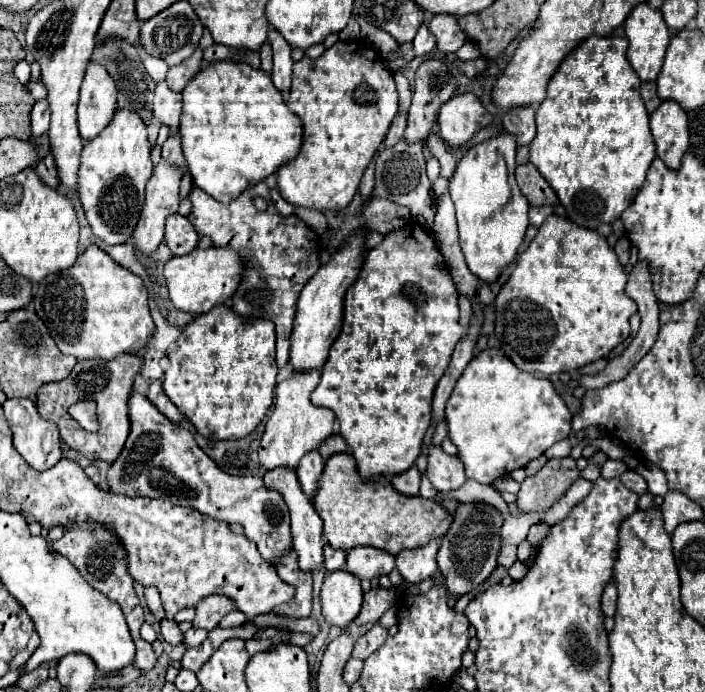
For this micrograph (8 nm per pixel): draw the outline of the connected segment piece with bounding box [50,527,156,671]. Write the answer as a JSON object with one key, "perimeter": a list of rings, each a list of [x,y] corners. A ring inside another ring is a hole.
{"perimeter":[[[98,527],[94,531],[68,529],[68,531],[64,531],[64,535],[58,541],[52,541],[50,547],[56,553],[64,555],[94,589],[98,589],[100,593],[104,593],[108,599],[116,601],[122,607],[122,611],[126,615],[126,621],[128,621],[128,627],[130,627],[130,633],[134,637],[136,649],[138,649],[136,667],[142,669],[142,671],[152,669],[156,665],[156,655],[152,651],[152,645],[140,637],[140,627],[144,623],[144,611],[142,611],[142,605],[140,605],[140,601],[136,597],[136,591],[134,591],[134,579],[128,573],[126,551],[120,545],[116,533],[112,529],[106,529],[106,527]]]}

